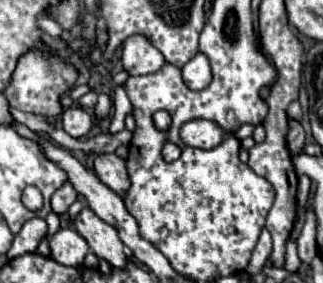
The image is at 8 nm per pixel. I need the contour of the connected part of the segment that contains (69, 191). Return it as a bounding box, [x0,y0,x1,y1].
[51,181,77,213]

